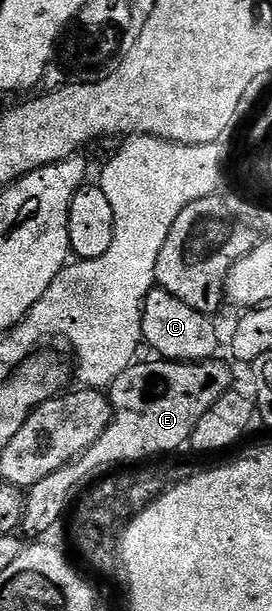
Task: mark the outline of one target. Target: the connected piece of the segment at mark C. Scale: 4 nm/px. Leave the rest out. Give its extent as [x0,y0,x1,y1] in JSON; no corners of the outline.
[141,288,217,362]

